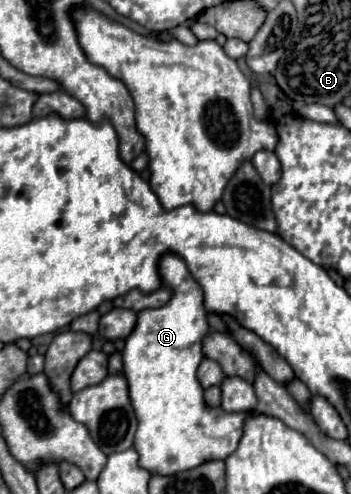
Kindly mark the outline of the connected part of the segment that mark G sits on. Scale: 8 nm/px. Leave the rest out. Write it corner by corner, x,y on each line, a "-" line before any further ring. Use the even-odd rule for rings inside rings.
166,252
158,262
158,272
162,284
172,290
172,298
160,308
146,308
138,312
138,322
132,334
126,338
122,350
124,376
130,388
130,400
138,418
138,430
134,438
134,448
140,456
140,466
156,476
172,476
176,472
198,468
208,460
226,460
240,442
244,432
244,420
250,416
248,412
228,414
222,408
208,408
204,402
204,390
196,378
196,370
204,358
200,348
204,336
210,332
208,312
202,306
202,290
194,282
192,274
186,268
186,262
174,252

